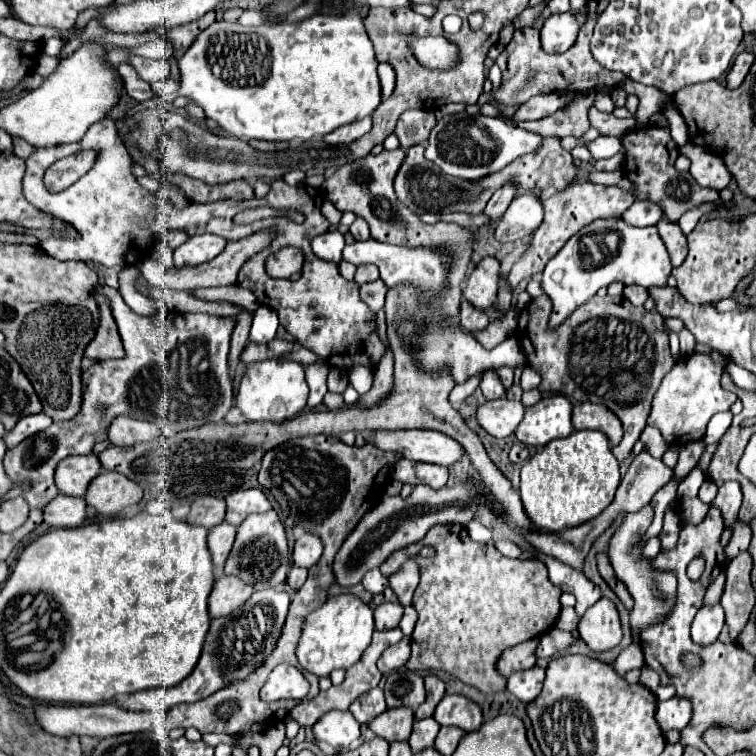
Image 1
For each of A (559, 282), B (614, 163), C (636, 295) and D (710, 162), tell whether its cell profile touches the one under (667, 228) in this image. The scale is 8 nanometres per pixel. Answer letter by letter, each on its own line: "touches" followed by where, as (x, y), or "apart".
A: touches (665, 246)
B: apart
C: apart
D: apart

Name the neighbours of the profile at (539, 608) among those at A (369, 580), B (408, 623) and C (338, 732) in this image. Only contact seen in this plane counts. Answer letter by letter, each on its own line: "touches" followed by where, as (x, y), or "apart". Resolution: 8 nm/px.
A: touches (382, 573)
B: touches (416, 619)
C: apart

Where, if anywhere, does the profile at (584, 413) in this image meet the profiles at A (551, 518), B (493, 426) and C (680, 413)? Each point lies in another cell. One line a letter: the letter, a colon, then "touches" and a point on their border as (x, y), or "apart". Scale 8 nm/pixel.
A: touches (599, 431)
B: apart
C: apart

